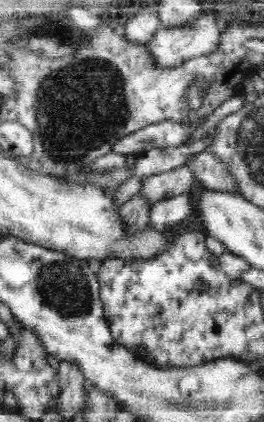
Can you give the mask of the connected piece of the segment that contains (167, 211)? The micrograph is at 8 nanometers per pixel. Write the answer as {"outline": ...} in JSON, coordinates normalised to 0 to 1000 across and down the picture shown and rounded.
{"outline":[[[731,453],[595,474],[564,500],[572,538],[617,547],[625,531],[663,531],[708,519],[723,505],[735,505],[739,483],[731,476]]]}

